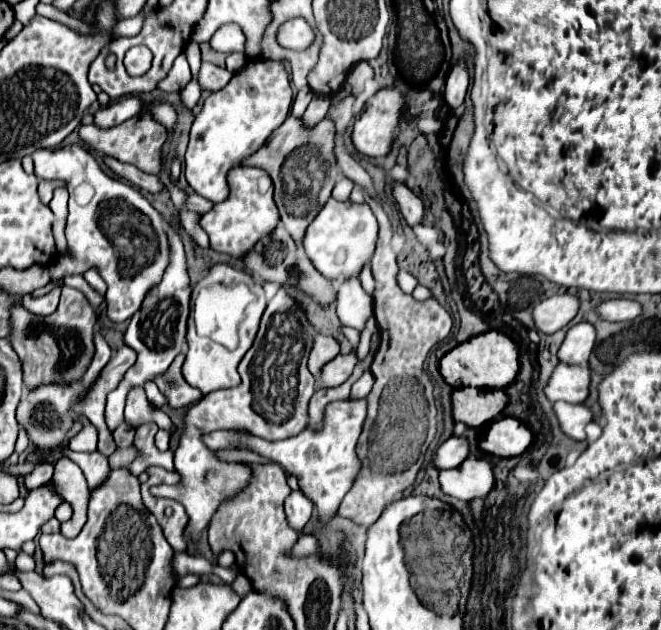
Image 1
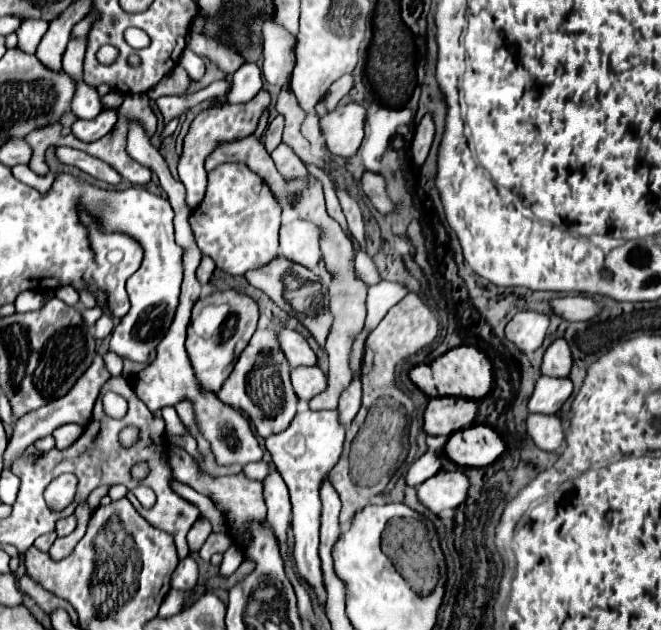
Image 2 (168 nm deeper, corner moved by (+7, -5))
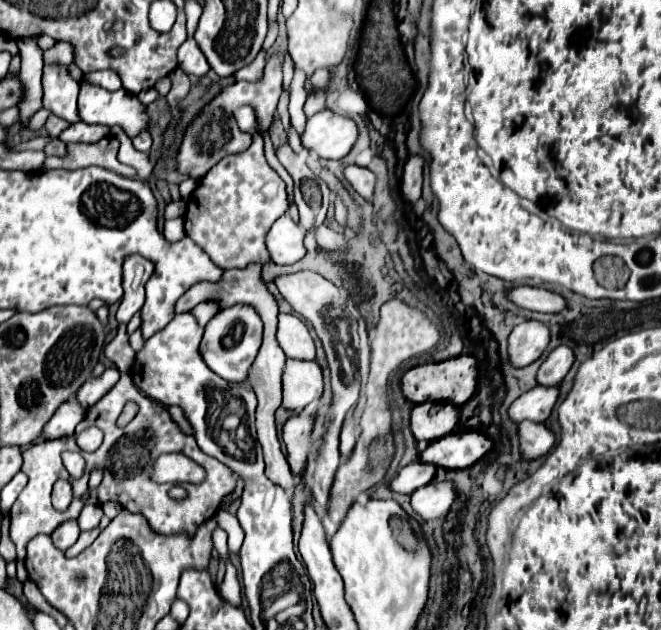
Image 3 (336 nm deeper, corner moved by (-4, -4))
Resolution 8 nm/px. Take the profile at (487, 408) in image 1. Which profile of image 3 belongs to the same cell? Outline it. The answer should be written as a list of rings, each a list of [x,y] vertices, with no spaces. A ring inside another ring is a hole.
[[[420,403],[412,409],[412,433],[418,441],[436,441],[460,423],[460,407],[452,403]]]

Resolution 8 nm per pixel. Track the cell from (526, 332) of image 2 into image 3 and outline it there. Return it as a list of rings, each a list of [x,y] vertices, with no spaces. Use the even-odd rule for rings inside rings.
[[[522,321],[508,337],[508,353],[514,367],[534,363],[550,343],[550,329],[542,321]]]

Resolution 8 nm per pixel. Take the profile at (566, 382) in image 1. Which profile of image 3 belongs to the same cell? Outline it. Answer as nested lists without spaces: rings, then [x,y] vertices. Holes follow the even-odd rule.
[[[538,385],[534,389],[530,389],[528,393],[520,395],[520,399],[516,399],[516,403],[512,403],[510,407],[510,415],[512,419],[516,419],[516,423],[522,423],[524,419],[530,421],[546,421],[556,405],[560,397],[560,387],[546,387],[546,385]]]

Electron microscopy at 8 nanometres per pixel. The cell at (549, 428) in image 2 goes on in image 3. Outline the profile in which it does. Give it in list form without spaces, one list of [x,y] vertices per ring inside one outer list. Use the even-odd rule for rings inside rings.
[[[522,421],[520,423],[520,449],[524,459],[536,459],[548,455],[556,445],[556,435],[544,423]]]

